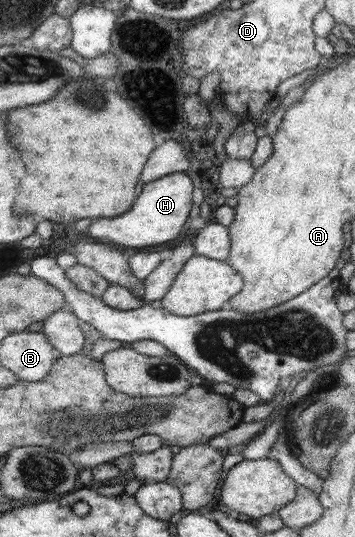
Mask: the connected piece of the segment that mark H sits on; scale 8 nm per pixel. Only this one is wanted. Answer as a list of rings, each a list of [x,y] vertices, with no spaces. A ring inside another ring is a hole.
[[[185,172],[172,173],[146,183],[131,213],[114,218],[101,218],[91,223],[87,232],[88,237],[101,243],[108,242],[122,249],[123,247],[151,247],[151,245],[170,243],[175,237],[179,237],[183,225],[188,223],[193,189],[195,187]]]

